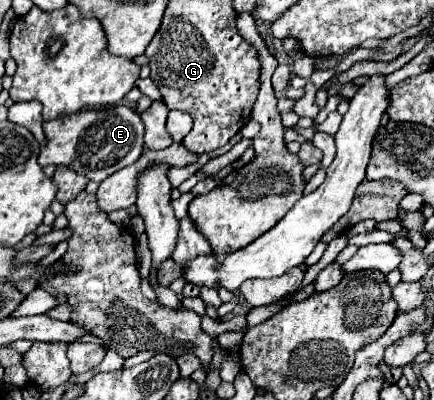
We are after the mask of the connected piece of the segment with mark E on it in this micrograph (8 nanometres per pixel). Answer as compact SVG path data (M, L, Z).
M115 104L99 110L81 110L61 120L43 122L47 142L41 146L39 164L65 164L89 180L103 182L113 172L133 164L143 152L143 122L139 114L127 104Z

